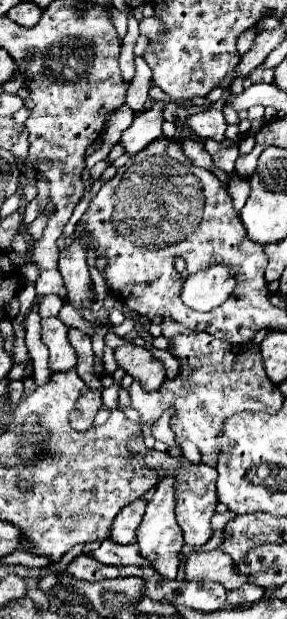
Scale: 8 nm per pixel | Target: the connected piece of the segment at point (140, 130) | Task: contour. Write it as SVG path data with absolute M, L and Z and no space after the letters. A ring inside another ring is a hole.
M155 103L149 111L137 113L133 123L123 131L119 143L127 155L135 155L143 147L147 147L147 143L155 141L161 135L161 123L163 123L161 109L163 109L163 105L165 103Z

